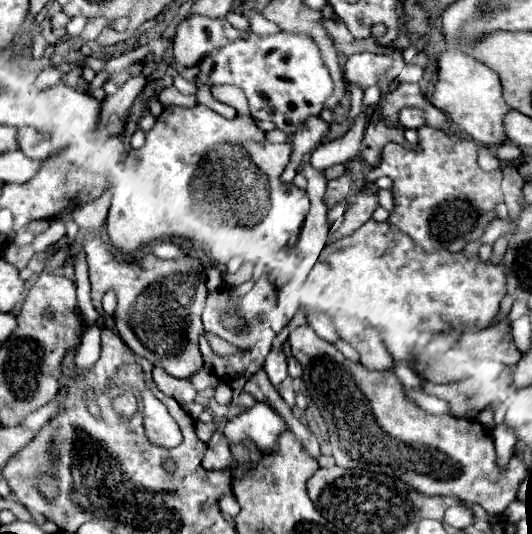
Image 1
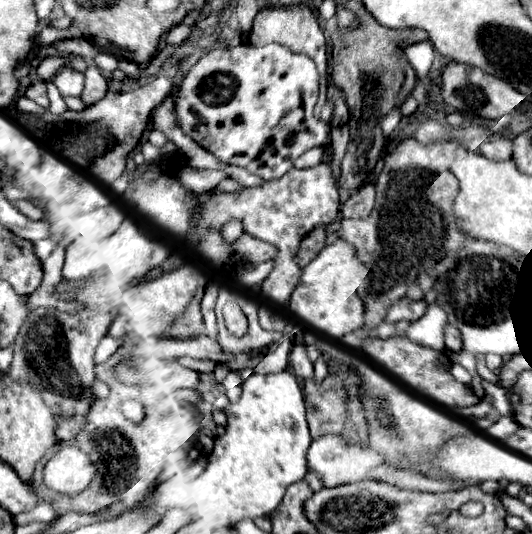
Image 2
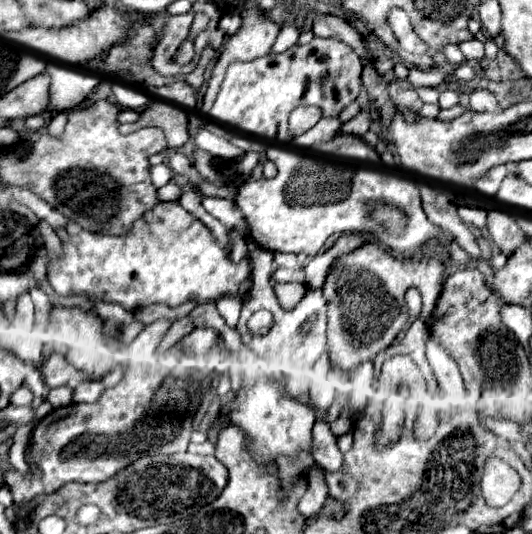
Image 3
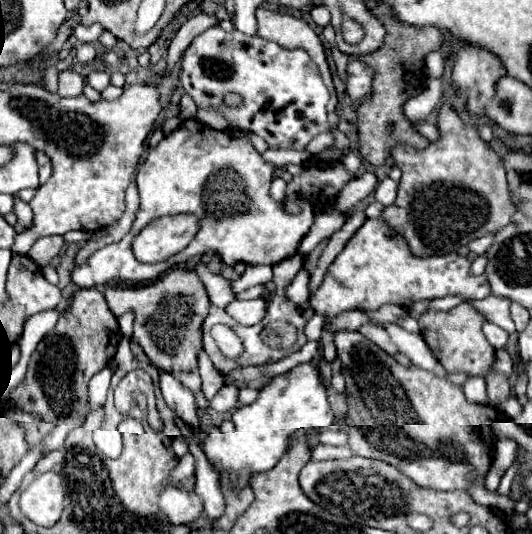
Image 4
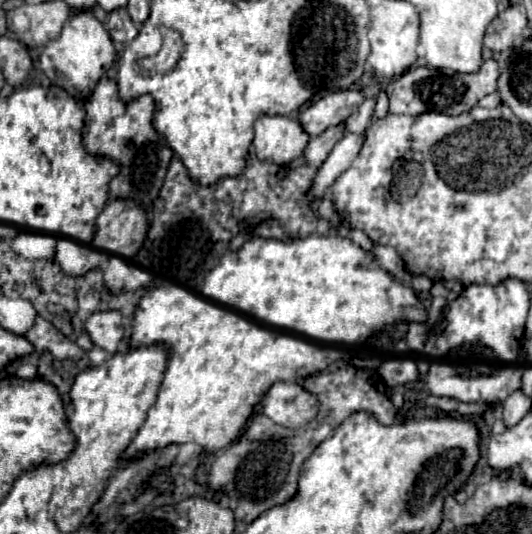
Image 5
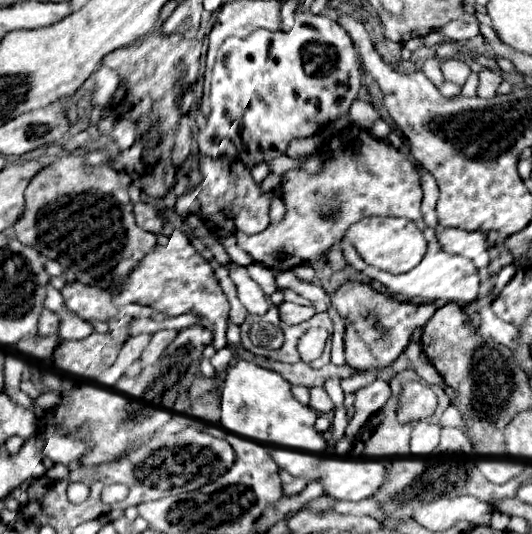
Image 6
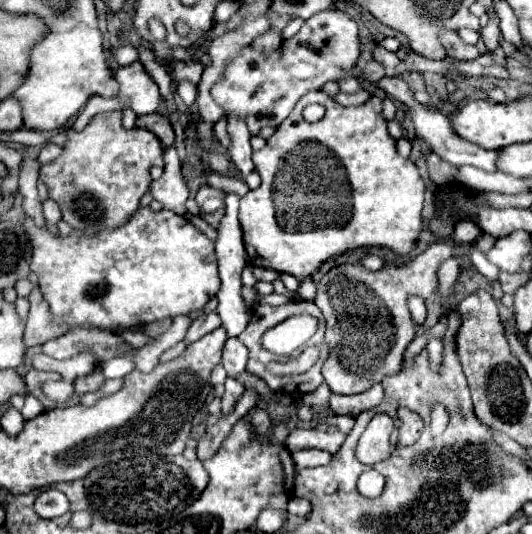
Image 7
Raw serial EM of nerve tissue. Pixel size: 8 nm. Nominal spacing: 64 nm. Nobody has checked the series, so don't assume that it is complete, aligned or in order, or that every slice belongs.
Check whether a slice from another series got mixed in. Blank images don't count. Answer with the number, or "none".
5

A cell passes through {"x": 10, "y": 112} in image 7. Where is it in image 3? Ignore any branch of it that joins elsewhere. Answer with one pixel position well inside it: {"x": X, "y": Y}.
{"x": 30, "y": 99}

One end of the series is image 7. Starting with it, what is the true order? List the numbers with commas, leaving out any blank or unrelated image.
7, 1, 3, 4, 6, 2

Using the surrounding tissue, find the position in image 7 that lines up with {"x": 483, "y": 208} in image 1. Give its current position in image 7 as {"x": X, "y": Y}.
{"x": 59, "y": 194}

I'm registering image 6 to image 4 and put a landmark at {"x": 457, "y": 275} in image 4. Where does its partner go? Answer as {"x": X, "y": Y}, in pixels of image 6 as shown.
{"x": 69, "y": 301}

